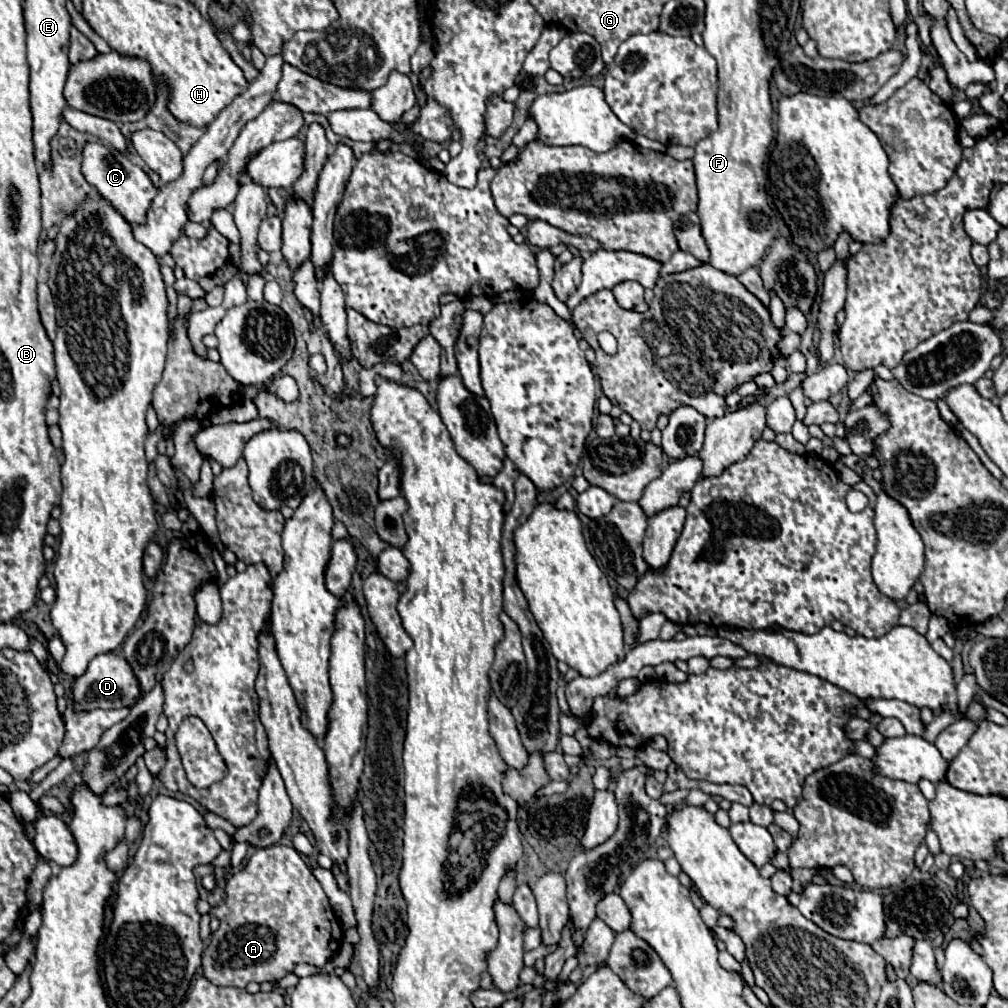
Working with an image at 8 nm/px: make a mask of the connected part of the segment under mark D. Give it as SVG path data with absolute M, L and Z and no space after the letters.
M105 653L97 655L89 667L87 673L73 683L73 701L75 707L81 711L91 711L91 709L123 709L123 707L133 707L141 699L143 691L141 685L125 661L125 657L117 653Z

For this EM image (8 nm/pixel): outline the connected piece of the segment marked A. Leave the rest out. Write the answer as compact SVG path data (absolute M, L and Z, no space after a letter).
M285 845L257 849L247 865L227 879L225 901L213 907L211 915L221 921L221 927L211 935L203 951L203 975L213 985L221 987L245 987L251 981L275 981L291 973L297 963L309 963L321 969L339 951L343 939L343 927L337 921L321 883L313 877L297 849Z

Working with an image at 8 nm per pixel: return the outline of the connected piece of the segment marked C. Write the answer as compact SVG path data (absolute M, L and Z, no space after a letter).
M87 141L83 147L83 163L81 163L81 173L85 181L99 191L99 195L109 201L115 211L119 211L129 223L145 223L145 213L157 195L157 187L151 183L147 173L133 165L129 157L121 155L117 149L107 147L99 141Z

